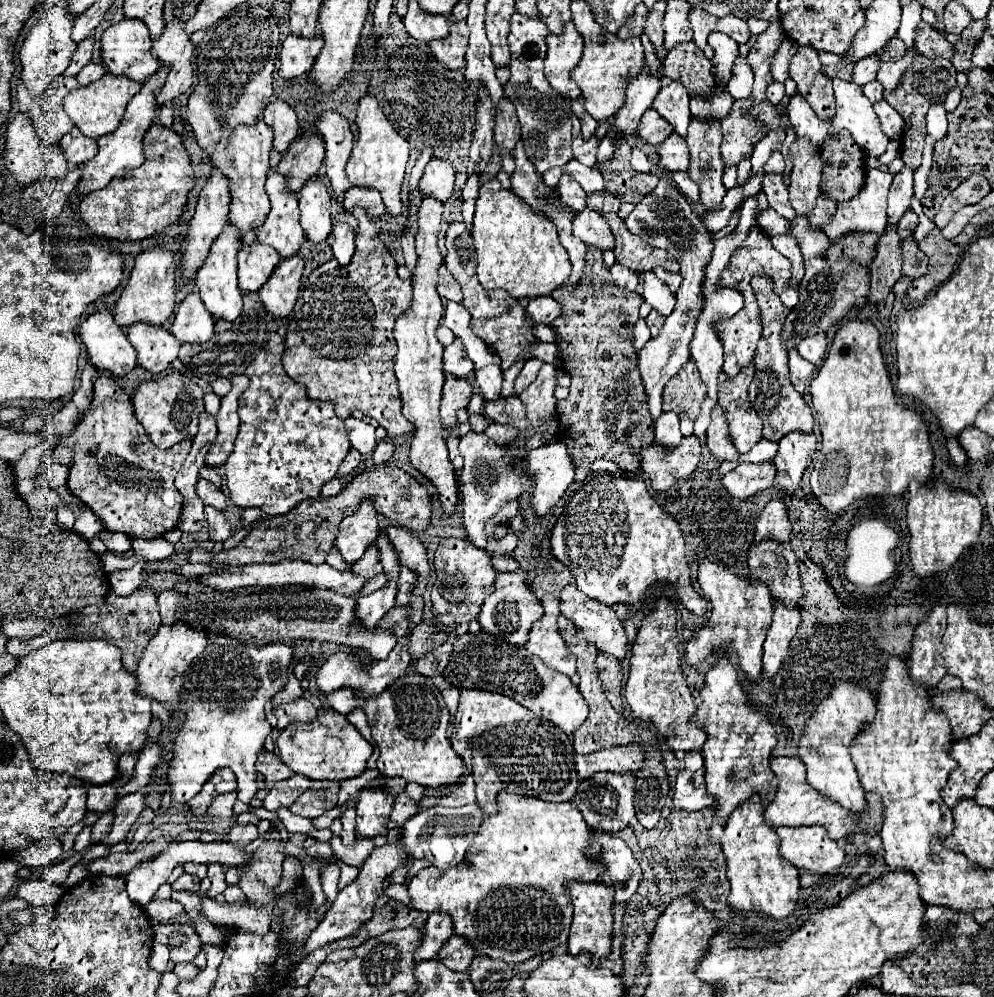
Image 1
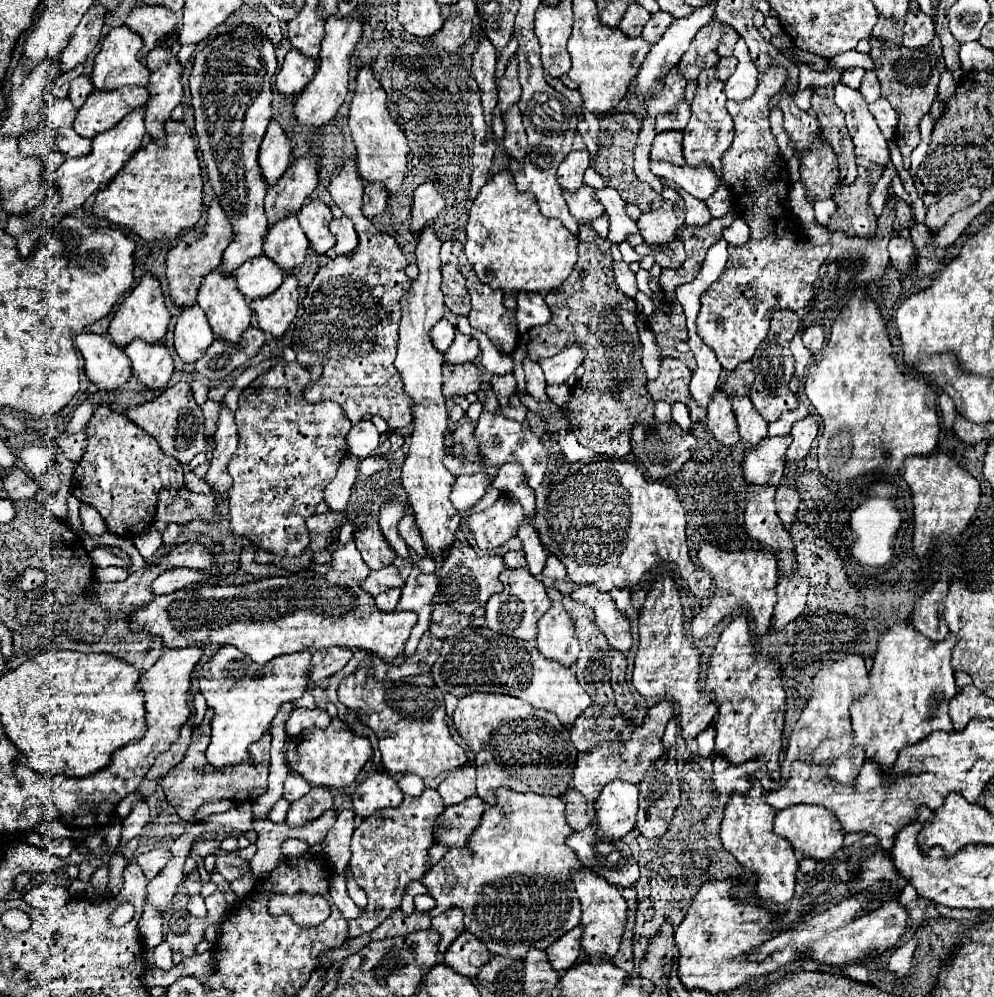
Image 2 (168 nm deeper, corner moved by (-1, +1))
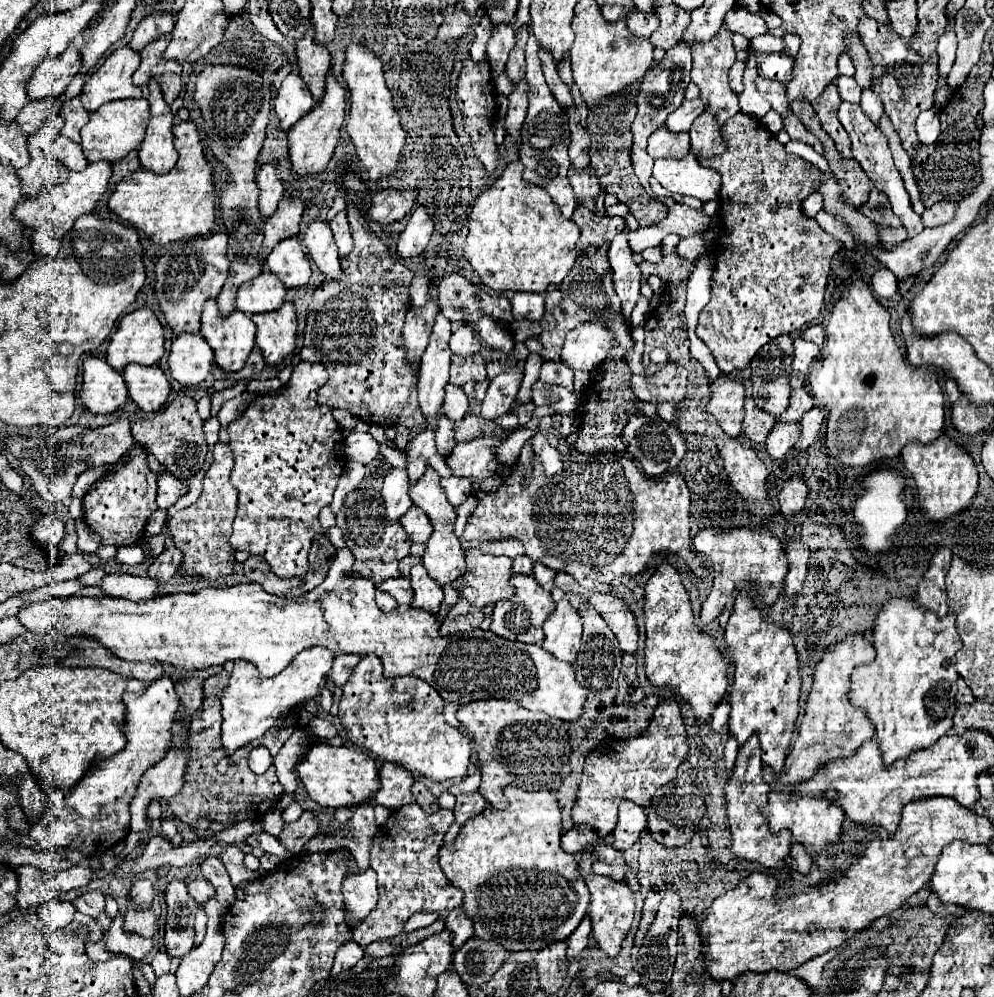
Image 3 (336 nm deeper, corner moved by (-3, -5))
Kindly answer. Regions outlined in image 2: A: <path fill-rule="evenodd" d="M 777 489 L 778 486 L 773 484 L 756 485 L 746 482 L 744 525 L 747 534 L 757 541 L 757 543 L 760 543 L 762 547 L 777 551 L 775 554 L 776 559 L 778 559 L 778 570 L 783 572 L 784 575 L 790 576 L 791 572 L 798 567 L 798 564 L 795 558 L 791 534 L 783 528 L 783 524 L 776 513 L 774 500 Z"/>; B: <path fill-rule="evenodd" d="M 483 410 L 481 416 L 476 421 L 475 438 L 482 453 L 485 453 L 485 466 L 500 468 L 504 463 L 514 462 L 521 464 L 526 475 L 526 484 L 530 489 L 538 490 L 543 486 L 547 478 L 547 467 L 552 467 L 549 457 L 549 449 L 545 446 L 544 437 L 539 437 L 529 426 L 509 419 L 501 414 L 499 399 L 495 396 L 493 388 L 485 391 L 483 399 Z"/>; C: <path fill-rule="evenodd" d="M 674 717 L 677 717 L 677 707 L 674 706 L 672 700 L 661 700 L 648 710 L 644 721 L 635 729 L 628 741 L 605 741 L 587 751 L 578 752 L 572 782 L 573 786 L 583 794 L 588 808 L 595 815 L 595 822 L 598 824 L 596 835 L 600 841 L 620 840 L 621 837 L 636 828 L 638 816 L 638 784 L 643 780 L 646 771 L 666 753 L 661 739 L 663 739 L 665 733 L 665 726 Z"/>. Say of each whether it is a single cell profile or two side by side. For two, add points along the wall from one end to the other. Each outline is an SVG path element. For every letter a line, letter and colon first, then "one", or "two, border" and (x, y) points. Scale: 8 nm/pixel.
A: one
B: one
C: two, border (637, 784), (620, 778), (611, 780), (600, 791), (594, 802), (593, 810)

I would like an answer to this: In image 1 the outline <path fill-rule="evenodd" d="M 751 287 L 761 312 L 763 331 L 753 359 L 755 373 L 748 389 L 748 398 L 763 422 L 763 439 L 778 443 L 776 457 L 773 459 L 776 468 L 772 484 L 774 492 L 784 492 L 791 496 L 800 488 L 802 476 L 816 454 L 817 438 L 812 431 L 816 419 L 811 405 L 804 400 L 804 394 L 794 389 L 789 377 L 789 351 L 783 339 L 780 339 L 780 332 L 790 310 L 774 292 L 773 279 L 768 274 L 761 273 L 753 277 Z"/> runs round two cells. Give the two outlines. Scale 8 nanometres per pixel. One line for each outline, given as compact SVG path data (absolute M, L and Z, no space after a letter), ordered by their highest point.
M761 273L753 277L751 287L761 312L763 331L753 359L755 373L748 389L748 398L763 422L763 439L779 443L784 436L794 431L812 434L816 424L814 411L804 400L804 394L797 392L791 384L788 365L789 351L783 339L780 339L780 332L783 330L783 324L790 310L782 304L780 296L774 292L773 279L768 274Z
M794 431L779 441L776 457L773 459L776 474L772 487L775 493L795 495L801 486L805 470L816 454L816 439L813 433Z

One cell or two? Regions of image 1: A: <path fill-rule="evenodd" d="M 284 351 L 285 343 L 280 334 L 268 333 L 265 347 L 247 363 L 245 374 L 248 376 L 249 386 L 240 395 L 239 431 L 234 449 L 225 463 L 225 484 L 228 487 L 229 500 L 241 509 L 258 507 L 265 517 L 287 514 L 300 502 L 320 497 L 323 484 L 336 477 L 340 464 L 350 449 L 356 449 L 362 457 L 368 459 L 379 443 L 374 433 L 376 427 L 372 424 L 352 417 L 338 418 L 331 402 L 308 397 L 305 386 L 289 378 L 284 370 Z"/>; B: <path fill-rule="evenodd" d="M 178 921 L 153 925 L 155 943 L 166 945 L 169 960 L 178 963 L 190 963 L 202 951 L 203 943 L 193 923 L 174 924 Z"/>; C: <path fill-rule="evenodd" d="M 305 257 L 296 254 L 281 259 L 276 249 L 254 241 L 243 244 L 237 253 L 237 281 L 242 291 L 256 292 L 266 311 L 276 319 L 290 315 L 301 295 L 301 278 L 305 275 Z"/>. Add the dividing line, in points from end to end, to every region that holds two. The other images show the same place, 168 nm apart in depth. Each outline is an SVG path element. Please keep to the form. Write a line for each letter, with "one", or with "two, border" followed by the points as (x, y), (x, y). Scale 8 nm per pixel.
A: two, border (343, 419), (344, 429), (351, 448)
B: one
C: two, border (281, 259), (274, 266), (271, 274), (258, 292)

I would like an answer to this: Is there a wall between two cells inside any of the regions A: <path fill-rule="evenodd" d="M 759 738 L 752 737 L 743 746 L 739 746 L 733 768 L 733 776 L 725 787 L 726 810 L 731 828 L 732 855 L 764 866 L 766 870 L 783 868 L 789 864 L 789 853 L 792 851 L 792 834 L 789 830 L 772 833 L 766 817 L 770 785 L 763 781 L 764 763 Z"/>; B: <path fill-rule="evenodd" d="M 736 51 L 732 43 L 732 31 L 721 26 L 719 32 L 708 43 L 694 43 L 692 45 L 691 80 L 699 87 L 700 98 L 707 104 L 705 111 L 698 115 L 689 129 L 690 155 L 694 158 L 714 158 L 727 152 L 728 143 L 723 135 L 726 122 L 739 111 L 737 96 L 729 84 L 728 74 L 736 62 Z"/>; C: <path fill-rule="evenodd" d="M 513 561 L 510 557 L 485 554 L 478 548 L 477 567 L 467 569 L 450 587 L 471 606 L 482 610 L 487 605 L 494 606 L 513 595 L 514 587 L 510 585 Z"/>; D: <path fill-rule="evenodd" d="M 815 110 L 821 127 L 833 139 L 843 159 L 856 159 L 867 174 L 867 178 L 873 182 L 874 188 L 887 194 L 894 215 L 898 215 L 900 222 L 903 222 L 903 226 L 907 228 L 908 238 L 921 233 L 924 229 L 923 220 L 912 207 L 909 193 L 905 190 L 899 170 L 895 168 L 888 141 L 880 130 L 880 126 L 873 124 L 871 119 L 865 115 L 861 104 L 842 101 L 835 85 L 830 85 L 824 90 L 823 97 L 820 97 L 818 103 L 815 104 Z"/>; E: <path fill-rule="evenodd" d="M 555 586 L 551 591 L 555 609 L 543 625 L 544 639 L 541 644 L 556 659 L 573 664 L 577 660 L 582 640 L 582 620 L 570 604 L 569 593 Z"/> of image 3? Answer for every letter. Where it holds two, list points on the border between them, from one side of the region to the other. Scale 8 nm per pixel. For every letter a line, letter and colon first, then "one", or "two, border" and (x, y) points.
A: one
B: one
C: one
D: two, border (842, 101), (837, 110), (837, 118), (849, 137), (852, 158)
E: one

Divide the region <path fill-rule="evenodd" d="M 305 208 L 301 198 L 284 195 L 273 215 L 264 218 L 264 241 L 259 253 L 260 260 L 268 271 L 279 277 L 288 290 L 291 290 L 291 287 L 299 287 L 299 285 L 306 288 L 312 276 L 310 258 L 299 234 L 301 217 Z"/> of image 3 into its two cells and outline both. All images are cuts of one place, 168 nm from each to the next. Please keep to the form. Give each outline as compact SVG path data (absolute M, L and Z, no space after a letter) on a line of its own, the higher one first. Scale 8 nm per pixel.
M284 195L273 215L264 218L264 241L259 253L263 264L279 241L299 234L305 208L301 198Z
M297 234L279 241L267 256L264 265L268 271L279 277L288 290L291 290L291 287L299 285L307 287L312 276L309 261L301 235Z

